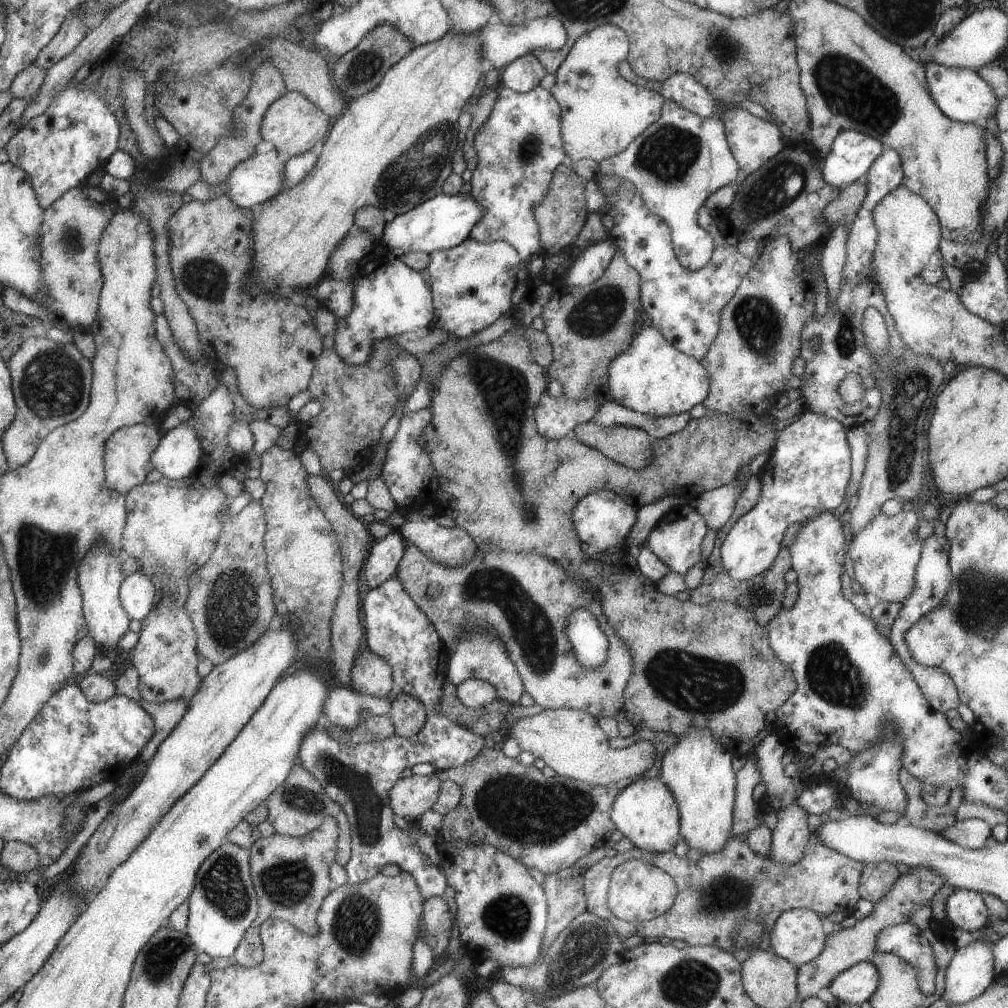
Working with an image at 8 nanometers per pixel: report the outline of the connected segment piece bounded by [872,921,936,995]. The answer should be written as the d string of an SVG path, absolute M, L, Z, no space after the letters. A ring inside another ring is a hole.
M911 921L879 931L877 947L872 954L874 952L891 952L899 956L917 970L916 978L921 994L930 995L934 991L936 968L929 941Z

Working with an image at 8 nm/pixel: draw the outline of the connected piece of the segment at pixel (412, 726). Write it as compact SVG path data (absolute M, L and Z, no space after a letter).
M396 692L387 712L393 726L393 734L409 738L419 732L426 720L426 707L414 696Z

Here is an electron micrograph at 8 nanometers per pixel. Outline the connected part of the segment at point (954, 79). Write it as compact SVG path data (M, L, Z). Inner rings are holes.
M929 62L925 75L935 104L951 120L984 127L987 116L994 116L994 112L998 110L998 97L995 96L994 89L977 71L971 72L965 70L965 67L959 67L959 70L953 67L953 70L949 70L949 67Z

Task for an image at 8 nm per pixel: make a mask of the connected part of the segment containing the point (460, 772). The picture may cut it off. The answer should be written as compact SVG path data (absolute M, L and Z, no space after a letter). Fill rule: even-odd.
M484 746L466 763L436 770L433 774L440 780L455 782L462 792L458 806L442 815L439 836L450 846L445 858L453 858L453 853L457 854L458 844L461 843L491 845L510 853L512 857L522 861L527 868L535 868L544 875L571 867L578 859L593 852L604 842L608 842L609 836L616 829L614 821L610 819L610 808L622 788L634 781L634 778L626 777L614 783L595 786L559 775L545 777L532 764L524 765L516 759L505 757L499 747L490 749Z

